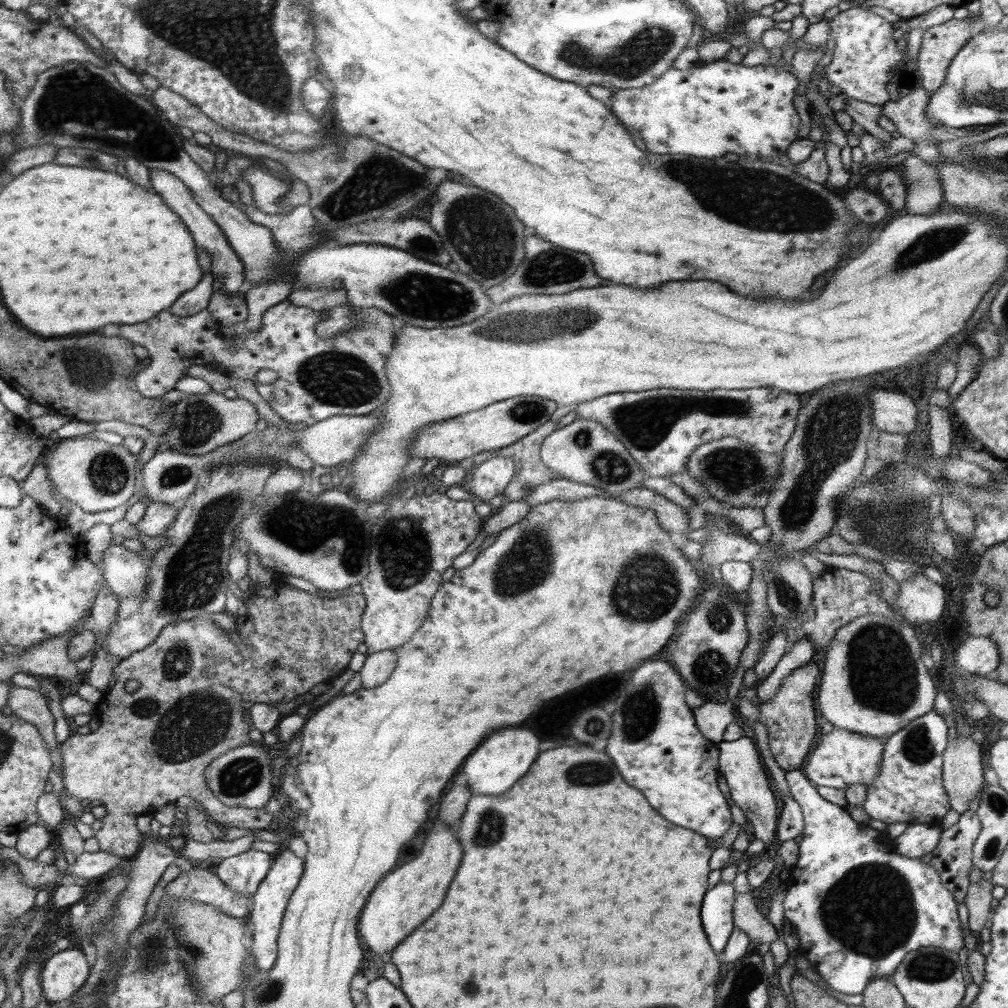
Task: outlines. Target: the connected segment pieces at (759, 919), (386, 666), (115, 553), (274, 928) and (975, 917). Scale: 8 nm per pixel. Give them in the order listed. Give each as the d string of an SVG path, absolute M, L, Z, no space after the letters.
M753 892L735 893L733 925L743 930L750 941L760 943L764 948L776 942L779 934L768 918L758 911Z
M381 650L374 654L365 655L364 666L360 670L362 687L376 688L386 682L396 668L397 656L392 650Z
M111 540L107 550L103 552L103 563L99 568L105 580L105 585L117 596L139 596L149 583L149 562L128 550L119 540Z
M283 848L280 854L274 855L267 876L260 882L256 893L252 895L254 907L249 921L254 926L253 937L248 941L248 950L260 972L265 974L277 960L277 938L281 929L281 922L290 897L300 883L304 870L304 861Z
M983 878L975 884L970 882L966 898L963 900L969 910L968 927L970 931L985 932L984 924L992 918L990 904L994 900L993 888L994 884Z

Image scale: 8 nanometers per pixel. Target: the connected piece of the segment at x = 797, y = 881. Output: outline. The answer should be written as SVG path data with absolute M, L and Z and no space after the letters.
M801 769L786 771L785 778L790 788L790 794L801 806L804 818L804 832L801 834L802 840L799 843L798 862L790 868L790 877L787 881L788 889L783 902L784 916L790 920L796 930L798 940L800 940L798 945L799 954L807 958L810 963L816 964L816 972L820 974L826 983L834 990L844 994L862 994L863 990L874 978L891 976L908 953L923 947L936 947L959 953L960 949L965 947L964 935L962 935L960 919L958 919L958 904L954 900L952 893L948 889L944 889L944 885L940 881L940 875L938 875L935 868L932 868L928 863L922 863L920 859L906 858L895 853L894 841L889 839L886 832L879 832L874 828L868 828L868 826L862 826L862 830L860 830L860 824L851 818L847 809L822 798L818 794L816 785L806 778Z

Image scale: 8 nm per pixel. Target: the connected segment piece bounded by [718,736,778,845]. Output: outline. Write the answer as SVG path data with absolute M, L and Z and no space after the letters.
M742 736L732 742L719 743L718 775L724 776L730 791L730 798L734 800L734 807L746 815L747 823L753 829L752 837L765 845L775 842L778 819L776 814L776 798L770 789L768 773L762 761L760 751L753 739Z

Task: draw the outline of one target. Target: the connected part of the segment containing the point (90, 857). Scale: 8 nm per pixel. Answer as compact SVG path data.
M99 851L94 854L84 852L76 858L74 865L69 864L67 872L63 874L62 882L68 881L71 877L88 880L100 877L110 872L110 869L116 868L120 860L118 856L108 852Z

